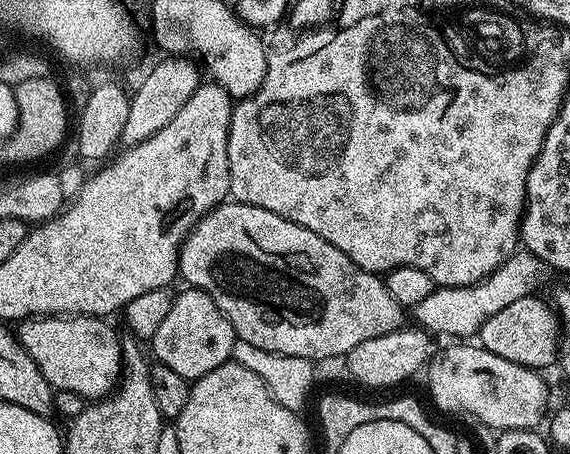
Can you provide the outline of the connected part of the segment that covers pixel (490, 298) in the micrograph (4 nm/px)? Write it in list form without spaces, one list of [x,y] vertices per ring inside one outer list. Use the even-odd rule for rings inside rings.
[[[530,258],[523,259],[516,267],[504,265],[491,276],[490,279],[475,284],[474,287],[439,287],[421,305],[413,308],[413,315],[420,328],[432,336],[452,335],[452,340],[463,341],[471,335],[478,336],[481,325],[495,313],[505,309],[514,301],[526,298],[531,289],[531,263]]]

